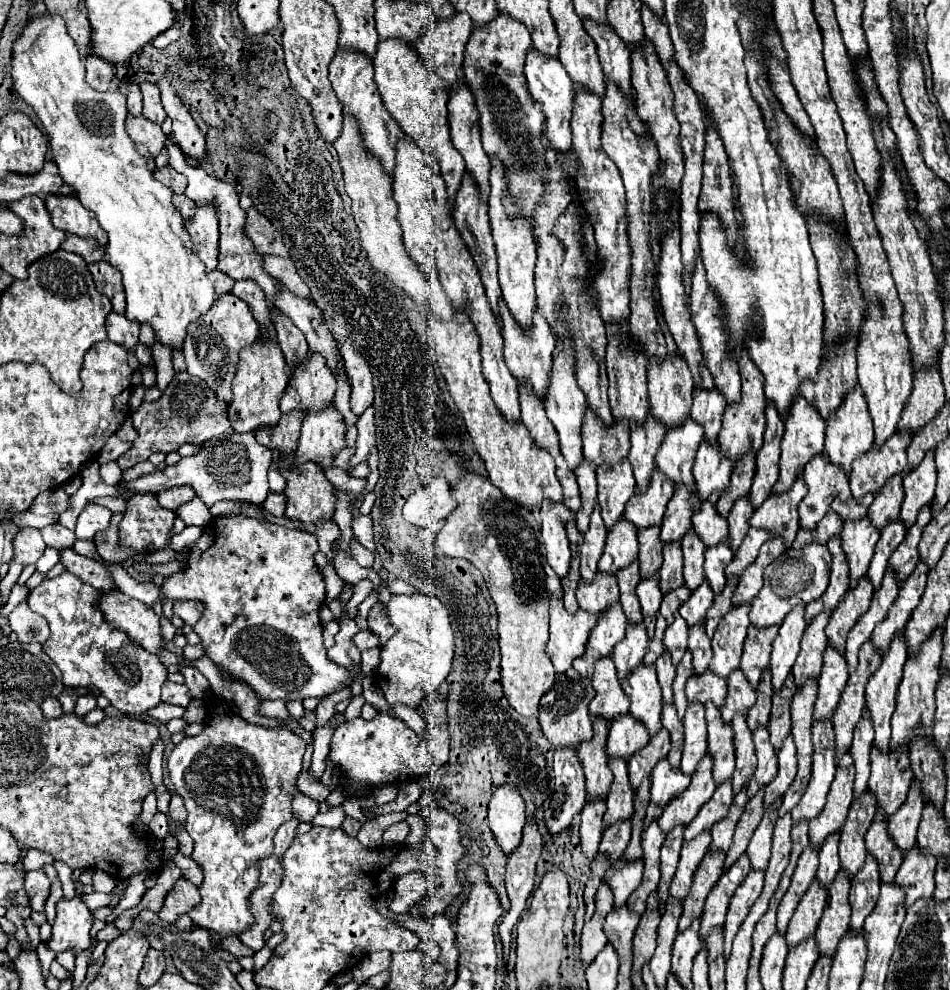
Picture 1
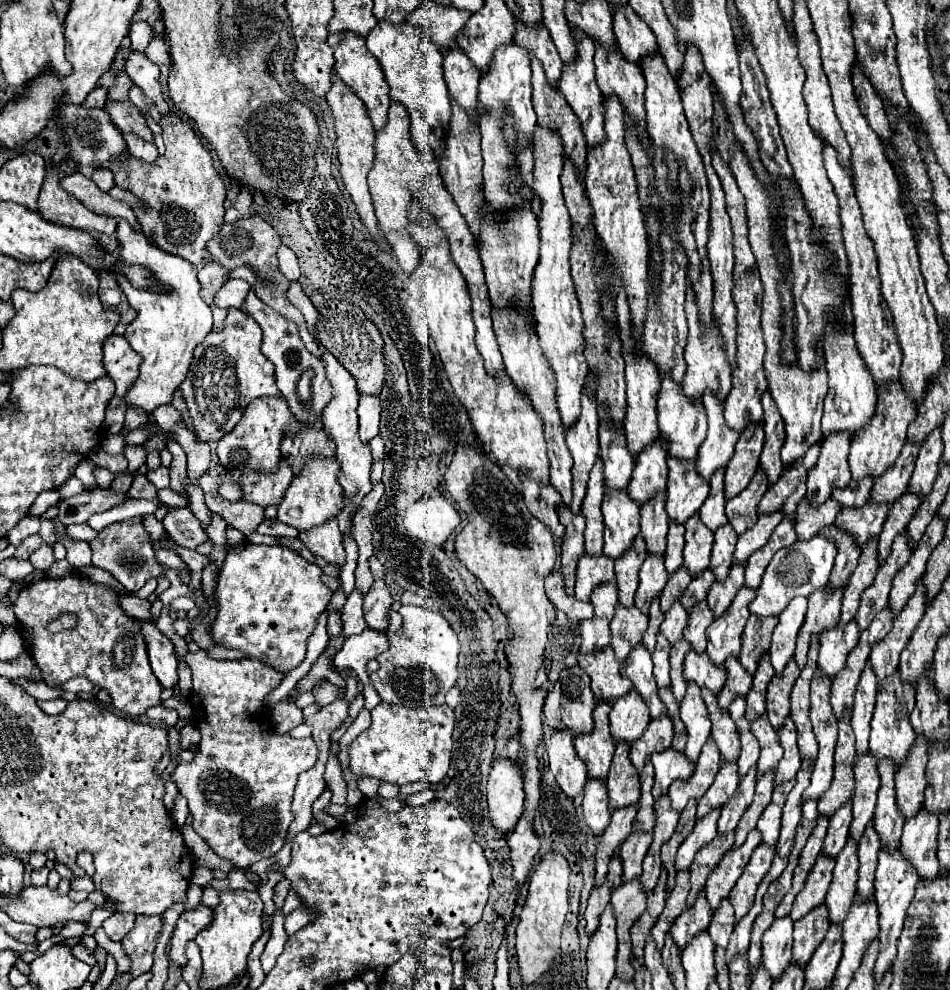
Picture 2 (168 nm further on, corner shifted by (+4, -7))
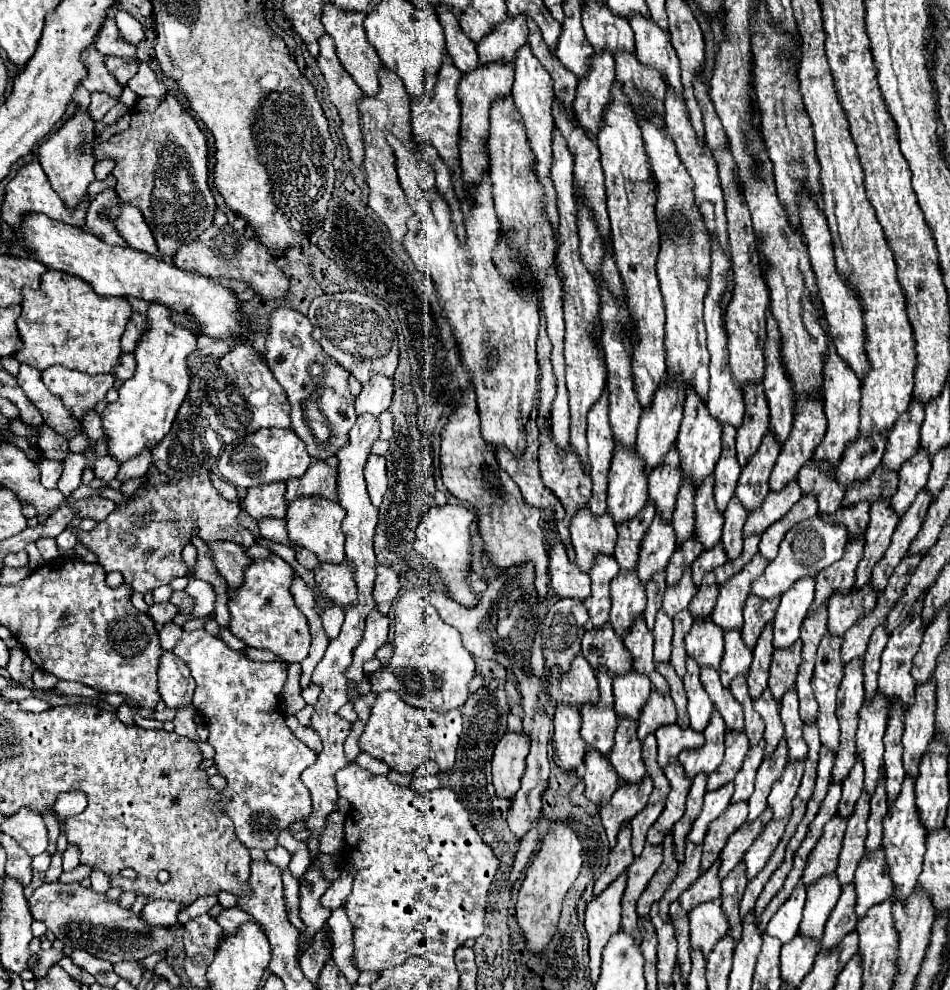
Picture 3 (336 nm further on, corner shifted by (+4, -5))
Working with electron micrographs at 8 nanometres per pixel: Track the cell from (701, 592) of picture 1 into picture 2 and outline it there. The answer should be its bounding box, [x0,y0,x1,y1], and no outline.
[681,570,715,610]

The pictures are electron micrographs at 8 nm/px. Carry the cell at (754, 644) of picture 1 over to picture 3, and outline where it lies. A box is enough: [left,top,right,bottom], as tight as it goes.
[743,594,779,648]

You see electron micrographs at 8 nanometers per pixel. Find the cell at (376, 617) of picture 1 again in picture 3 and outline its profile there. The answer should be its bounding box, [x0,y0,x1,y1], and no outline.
[373,564,399,614]

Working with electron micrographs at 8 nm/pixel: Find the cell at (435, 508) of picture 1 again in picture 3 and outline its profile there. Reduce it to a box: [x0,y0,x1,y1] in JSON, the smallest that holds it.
[415,506,477,608]

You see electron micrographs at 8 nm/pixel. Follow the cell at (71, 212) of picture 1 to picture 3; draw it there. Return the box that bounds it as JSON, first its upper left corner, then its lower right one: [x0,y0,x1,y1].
[39,106,115,206]

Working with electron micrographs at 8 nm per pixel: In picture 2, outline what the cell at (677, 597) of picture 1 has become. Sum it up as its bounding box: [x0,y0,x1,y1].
[659,566,693,612]

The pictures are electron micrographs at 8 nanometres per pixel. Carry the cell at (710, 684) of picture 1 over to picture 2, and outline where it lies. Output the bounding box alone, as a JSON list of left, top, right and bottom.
[683,650,727,694]

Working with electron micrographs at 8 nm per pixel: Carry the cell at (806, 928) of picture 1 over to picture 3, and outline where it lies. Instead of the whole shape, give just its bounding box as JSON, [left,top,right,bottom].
[803,814,847,884]

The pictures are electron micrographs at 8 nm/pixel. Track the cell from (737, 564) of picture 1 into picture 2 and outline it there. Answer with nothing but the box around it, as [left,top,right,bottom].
[733,514,783,564]

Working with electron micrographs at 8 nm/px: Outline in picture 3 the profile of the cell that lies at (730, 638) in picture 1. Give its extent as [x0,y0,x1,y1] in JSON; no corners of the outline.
[711,554,769,630]

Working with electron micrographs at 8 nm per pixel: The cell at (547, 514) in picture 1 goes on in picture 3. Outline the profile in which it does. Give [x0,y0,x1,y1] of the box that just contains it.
[495,406,565,522]

